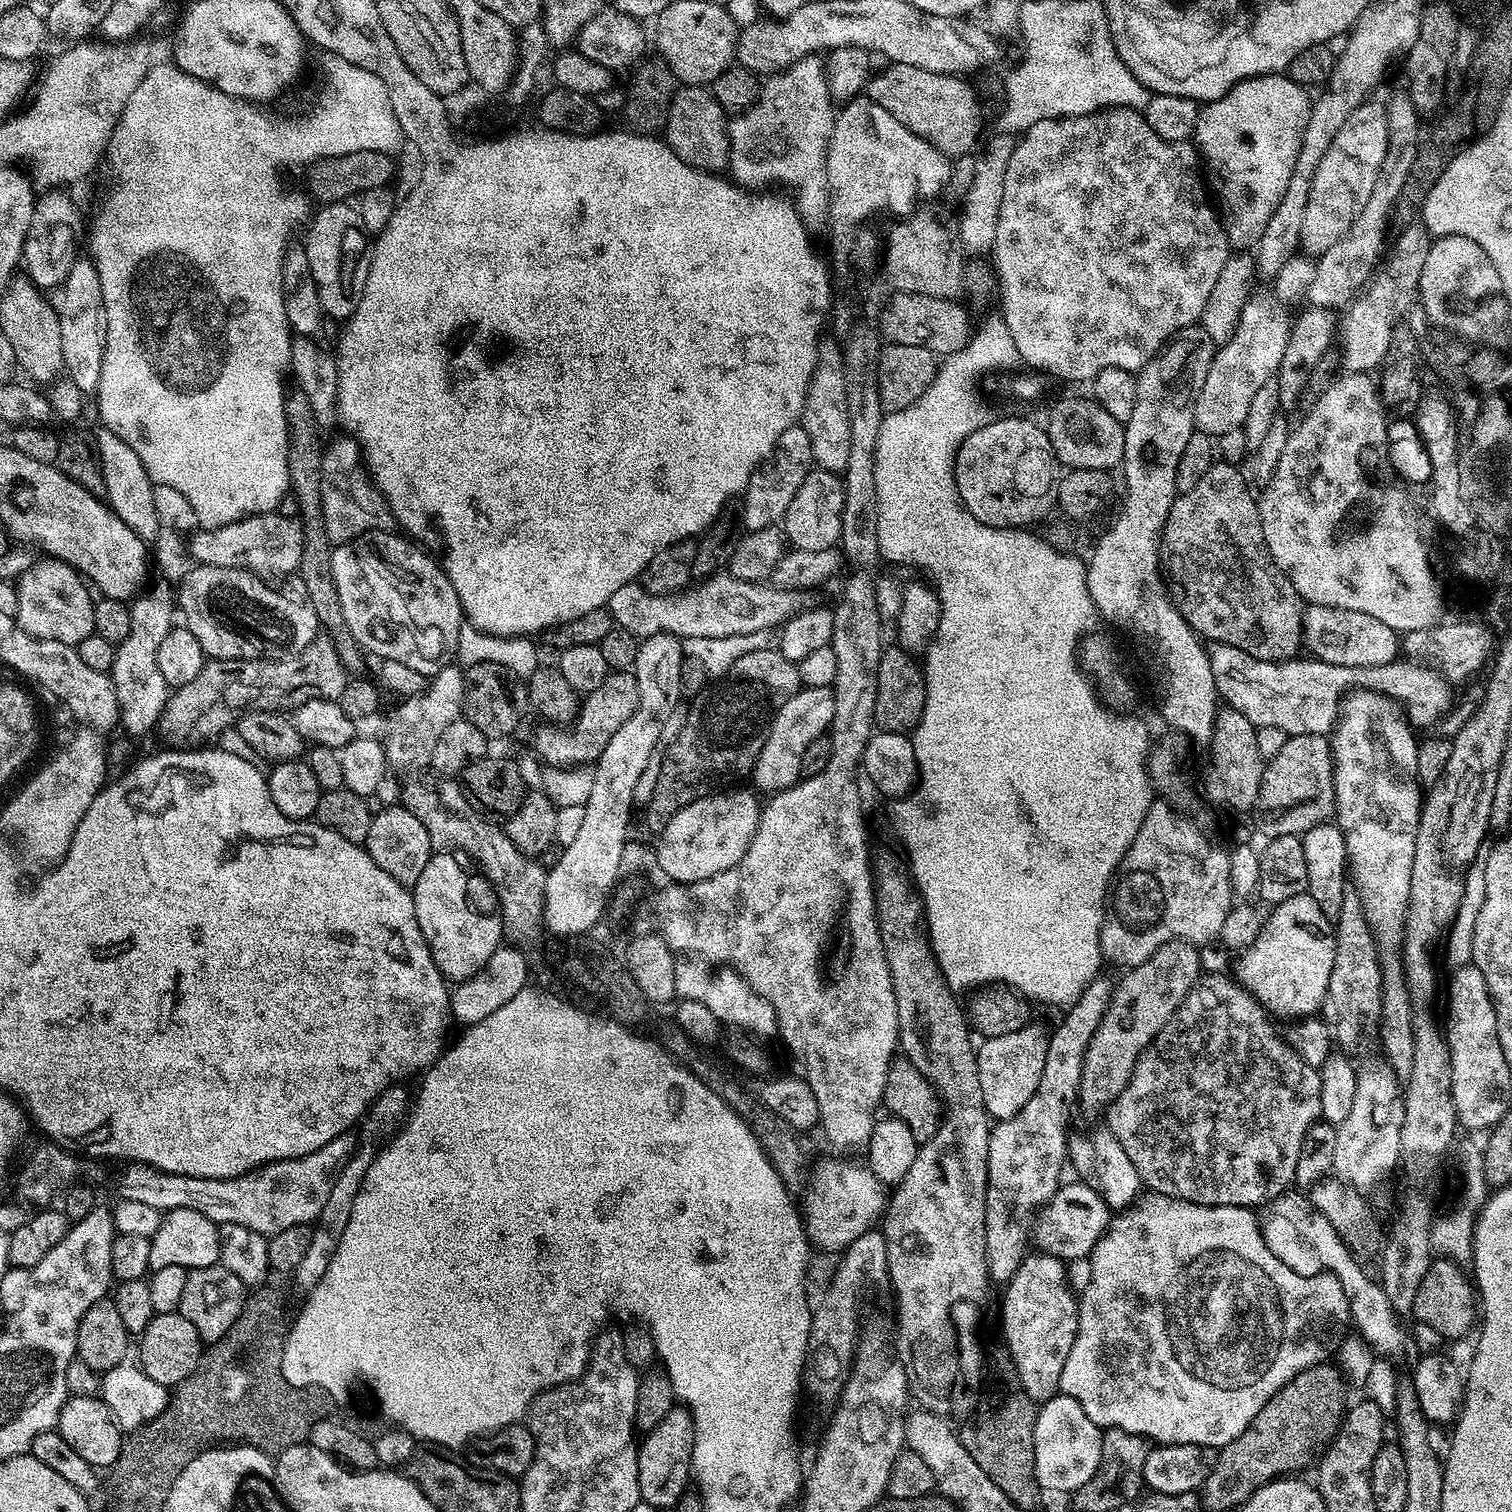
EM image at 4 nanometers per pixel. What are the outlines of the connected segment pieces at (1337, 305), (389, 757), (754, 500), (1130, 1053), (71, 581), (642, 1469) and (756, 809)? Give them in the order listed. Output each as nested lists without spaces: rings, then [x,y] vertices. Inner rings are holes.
[[[1400,90],[1397,96],[1386,100],[1386,107],[1389,130],[1388,154],[1382,162],[1378,182],[1374,182],[1374,194],[1370,194],[1369,201],[1366,202],[1366,206],[1362,206],[1358,218],[1354,218],[1348,233],[1319,257],[1314,282],[1306,297],[1309,305],[1333,310],[1343,309],[1368,283],[1372,273],[1381,263],[1382,253],[1386,248],[1384,231],[1388,228],[1388,216],[1390,220],[1396,207],[1396,199],[1402,190],[1402,182],[1406,182],[1410,166],[1416,157],[1418,144],[1415,140],[1420,136],[1421,119],[1407,91]]]
[[[445,666],[429,679],[422,691],[399,701],[388,724],[388,737],[382,743],[387,763],[396,768],[424,768],[432,763],[434,746],[446,726],[461,719],[464,710],[464,672]]]
[[[795,424],[786,429],[778,441],[776,451],[751,476],[744,492],[746,498],[745,527],[751,530],[769,528],[777,525],[784,517],[790,502],[796,497],[802,482],[811,471],[812,443],[803,425]]]
[[[1182,940],[1170,941],[1154,951],[1149,960],[1136,967],[1129,967],[1124,973],[1126,974],[1121,978],[1120,984],[1118,980],[1113,987],[1110,1006],[1106,1010],[1102,1022],[1098,1022],[1098,1030],[1094,1030],[1094,1038],[1090,1038],[1090,1046],[1084,1055],[1078,1093],[1079,1111],[1096,1112],[1099,1108],[1100,1111],[1107,1109],[1108,1105],[1118,1098],[1118,1094],[1122,1094],[1122,1090],[1126,1090],[1126,1086],[1130,1082],[1130,1074],[1134,1070],[1138,1058],[1144,1053],[1146,1046],[1150,1046],[1150,1042],[1158,1034],[1158,1030],[1162,1030],[1162,1026],[1166,1026],[1166,1022],[1170,1022],[1174,1010],[1178,1010],[1178,1006],[1182,1006],[1186,994],[1200,979],[1202,975],[1200,948]]]
[[[47,559],[46,563],[33,565],[31,571],[20,576],[15,585],[17,592],[17,612],[15,614],[15,623],[28,636],[33,636],[39,640],[53,640],[63,644],[75,646],[82,642],[82,638],[91,636],[94,633],[94,596],[88,590],[83,581],[80,572],[64,564],[60,560]]]
[[[673,1406],[670,1410],[670,1414],[666,1414],[666,1418],[662,1418],[662,1422],[658,1422],[658,1426],[651,1428],[648,1433],[643,1437],[644,1441],[640,1440],[638,1444],[638,1451],[636,1454],[636,1461],[638,1462],[638,1486],[640,1487],[640,1498],[643,1503],[654,1506],[657,1510],[675,1509],[677,1502],[683,1498],[689,1491],[688,1480],[690,1484],[690,1477],[692,1476],[692,1455],[694,1454],[694,1422],[692,1421],[692,1415],[688,1413],[687,1408],[683,1406]]]
[[[740,788],[737,792],[716,790],[707,796],[690,802],[658,834],[654,860],[659,863],[672,882],[693,884],[722,870],[730,870],[746,854],[754,834],[758,830],[761,801],[756,801],[755,791]]]

